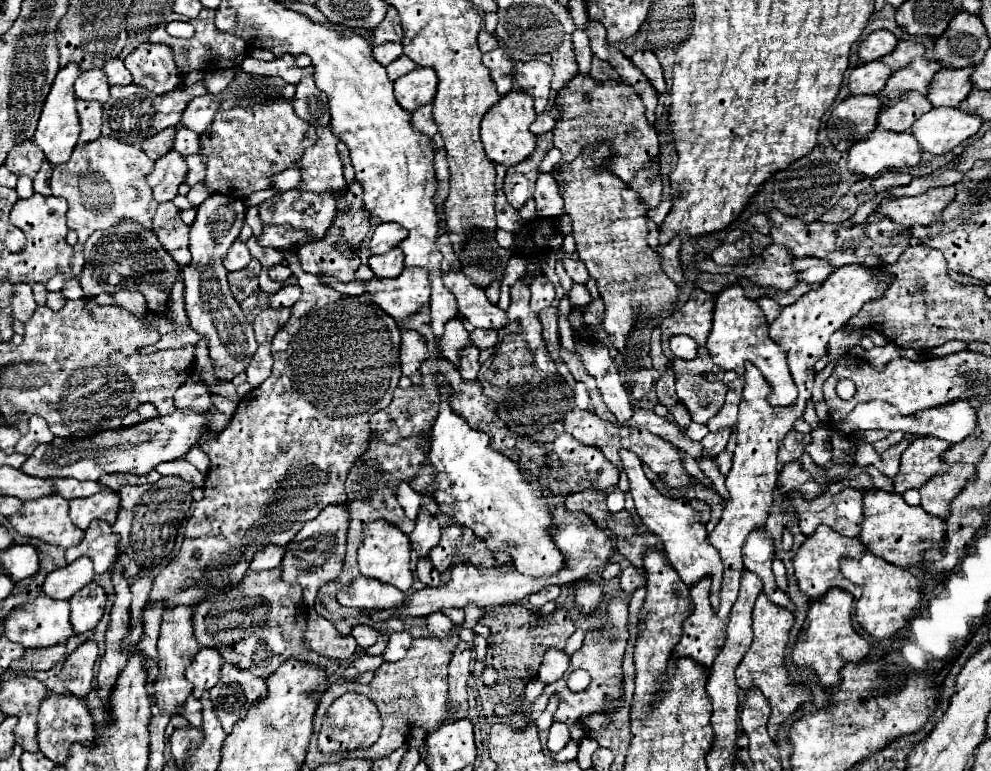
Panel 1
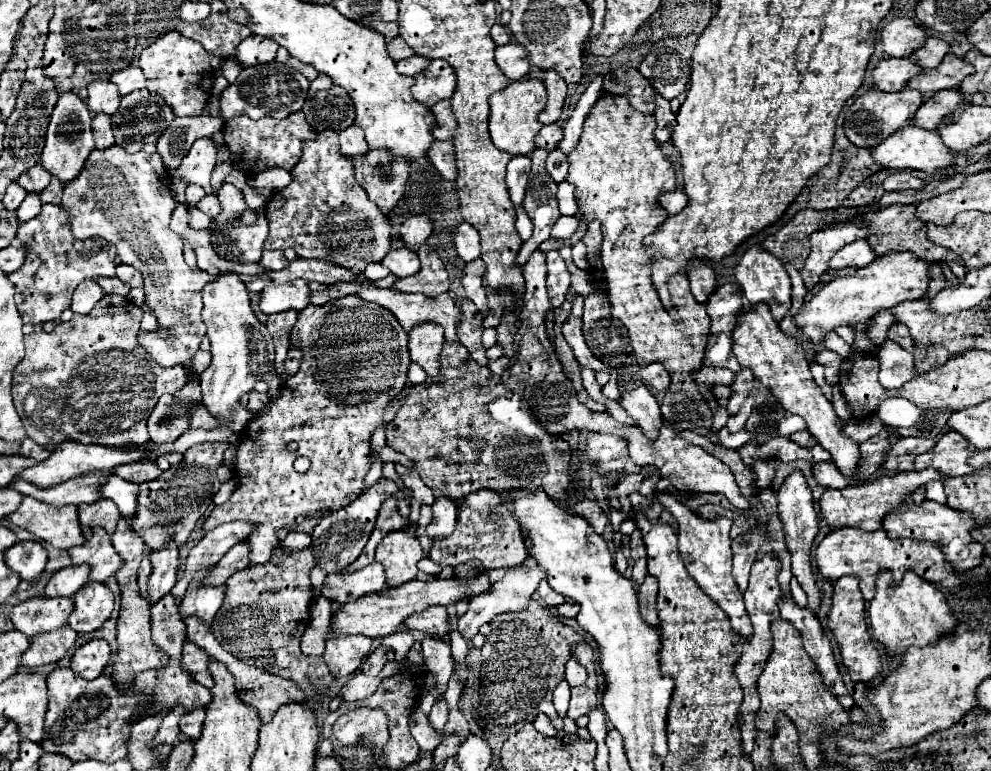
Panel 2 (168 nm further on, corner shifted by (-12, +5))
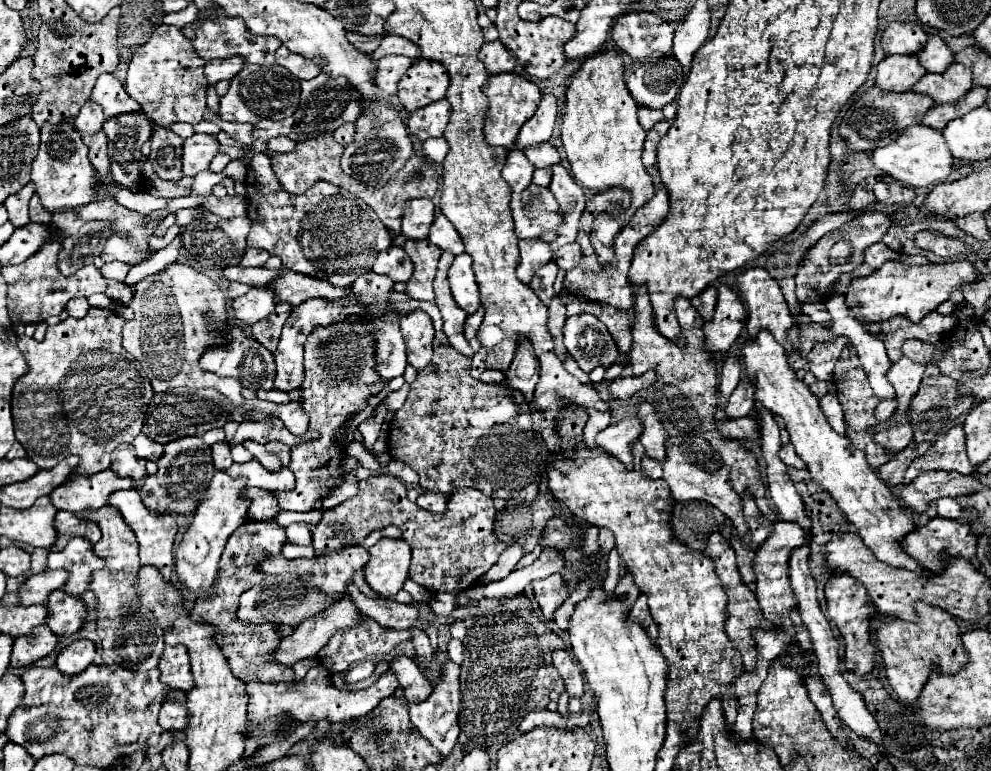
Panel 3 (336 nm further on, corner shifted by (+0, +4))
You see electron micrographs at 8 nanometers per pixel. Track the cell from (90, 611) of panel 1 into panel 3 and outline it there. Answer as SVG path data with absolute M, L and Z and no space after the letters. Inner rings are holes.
M54 590L48 596L46 624L56 636L76 634L86 618L86 606L78 596L70 596L64 590Z

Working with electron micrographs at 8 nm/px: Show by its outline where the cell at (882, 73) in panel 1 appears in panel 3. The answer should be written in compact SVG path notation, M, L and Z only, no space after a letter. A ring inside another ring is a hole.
M914 54L908 56L888 56L878 64L876 86L890 92L908 92L912 86L928 74Z

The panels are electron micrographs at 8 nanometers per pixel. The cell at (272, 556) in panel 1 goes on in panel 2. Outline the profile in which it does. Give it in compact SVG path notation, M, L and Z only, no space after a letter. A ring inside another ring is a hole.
M288 533L284 541L278 543L282 551L302 551L310 545L310 535L308 533Z

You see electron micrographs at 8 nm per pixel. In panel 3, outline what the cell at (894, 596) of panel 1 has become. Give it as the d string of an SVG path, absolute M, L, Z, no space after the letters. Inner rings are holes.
M918 604L916 606L918 622L906 622L906 620L892 620L878 628L878 648L882 652L882 660L886 666L886 674L890 680L890 686L894 688L900 702L916 706L918 696L930 676L930 672L938 670L942 674L954 674L960 672L966 666L966 650L962 646L960 630L956 620L944 612L942 608L934 608L930 604Z

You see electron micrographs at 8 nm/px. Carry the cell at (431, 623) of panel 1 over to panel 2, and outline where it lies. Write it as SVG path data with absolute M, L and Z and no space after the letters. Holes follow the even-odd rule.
M430 607L420 615L410 615L404 625L408 629L418 629L438 637L444 637L450 633L450 619L448 619L446 607Z

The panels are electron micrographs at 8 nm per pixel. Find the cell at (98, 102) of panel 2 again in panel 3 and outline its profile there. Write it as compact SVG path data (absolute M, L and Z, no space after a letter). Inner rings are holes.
M88 100L82 108L80 108L80 114L76 116L74 120L74 128L80 132L80 134L94 134L98 130L102 130L102 124L104 124L104 114L102 114L102 108L98 108L98 104L94 104L92 100Z

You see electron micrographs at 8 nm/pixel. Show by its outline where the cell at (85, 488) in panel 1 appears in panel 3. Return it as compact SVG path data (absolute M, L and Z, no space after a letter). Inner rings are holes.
M118 490L110 496L110 506L118 508L126 520L126 524L134 530L138 542L140 542L140 562L142 564L150 564L156 566L166 580L170 580L172 576L172 568L174 568L174 538L178 534L178 522L174 514L156 514L150 512L140 498L138 490Z

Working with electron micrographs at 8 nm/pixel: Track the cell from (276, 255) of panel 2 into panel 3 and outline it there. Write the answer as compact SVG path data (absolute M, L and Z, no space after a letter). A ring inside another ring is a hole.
M246 248L246 254L242 258L242 266L262 266L266 260L270 258L268 252L264 250L256 250L256 248Z

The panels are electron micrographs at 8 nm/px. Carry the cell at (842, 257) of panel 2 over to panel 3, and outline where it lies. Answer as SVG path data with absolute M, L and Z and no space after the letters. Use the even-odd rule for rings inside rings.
M878 242L878 244L872 244L868 250L866 250L866 264L870 264L872 268L880 268L884 262L888 260L900 260L900 254L890 250L884 242Z

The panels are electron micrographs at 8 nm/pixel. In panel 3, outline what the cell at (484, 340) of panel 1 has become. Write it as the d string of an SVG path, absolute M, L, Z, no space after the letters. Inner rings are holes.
M482 348L482 350L476 352L474 358L472 358L472 376L474 376L474 378L480 378L480 376L482 376L484 368L486 368L484 364L486 364L486 350Z

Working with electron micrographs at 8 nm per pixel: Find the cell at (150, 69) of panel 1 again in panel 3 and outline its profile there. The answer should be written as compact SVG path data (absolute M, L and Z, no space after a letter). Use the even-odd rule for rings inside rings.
M158 26L152 38L134 54L130 66L128 66L128 80L126 80L126 92L144 108L146 116L154 120L156 124L168 128L174 122L188 122L198 124L206 110L206 88L208 82L204 78L204 66L206 62L196 56L192 42L180 32L176 26Z

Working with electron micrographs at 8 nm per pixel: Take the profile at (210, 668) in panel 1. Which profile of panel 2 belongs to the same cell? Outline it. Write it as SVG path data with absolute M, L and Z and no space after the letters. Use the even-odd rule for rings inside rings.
M188 641L184 643L184 653L182 653L182 667L188 671L188 673L194 673L194 681L204 685L204 687L212 687L212 679L210 679L210 669L208 669L208 663L210 663L210 655L200 649L196 643Z

